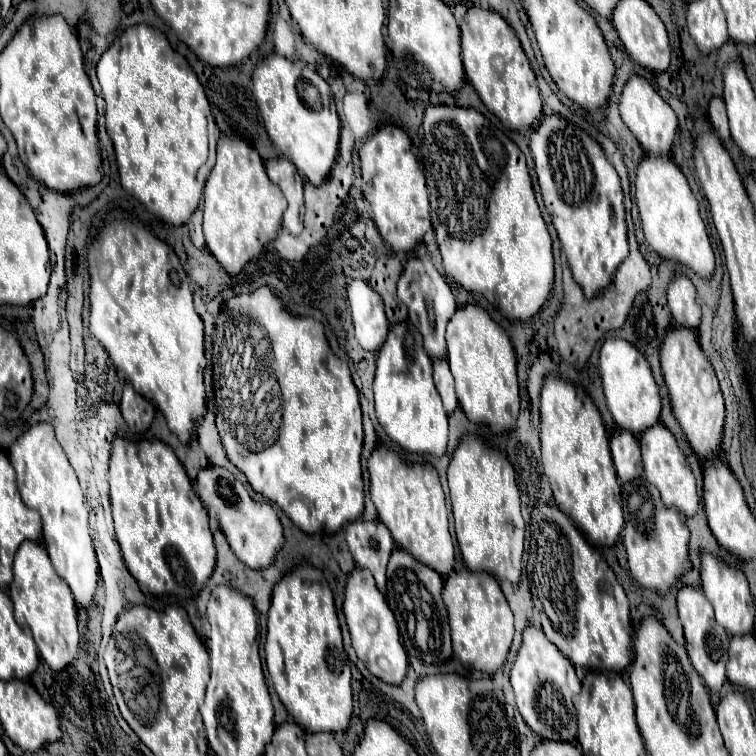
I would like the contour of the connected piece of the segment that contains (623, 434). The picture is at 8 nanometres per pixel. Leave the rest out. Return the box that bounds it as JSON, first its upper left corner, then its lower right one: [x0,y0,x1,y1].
[610,430,642,482]

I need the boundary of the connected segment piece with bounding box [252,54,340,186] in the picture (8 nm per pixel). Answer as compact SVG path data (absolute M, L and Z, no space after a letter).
M272 54L266 56L254 70L252 84L254 84L254 96L258 110L264 120L264 128L278 152L278 156L288 158L298 172L314 186L320 186L324 178L330 174L332 164L338 154L338 140L340 140L340 120L336 114L334 98L330 86L322 80L322 110L314 112L304 106L300 94L298 94L298 82L302 78L304 66L298 58L286 60L284 56Z

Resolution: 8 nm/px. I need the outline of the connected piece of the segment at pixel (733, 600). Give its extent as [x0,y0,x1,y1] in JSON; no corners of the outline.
[700,554,754,636]

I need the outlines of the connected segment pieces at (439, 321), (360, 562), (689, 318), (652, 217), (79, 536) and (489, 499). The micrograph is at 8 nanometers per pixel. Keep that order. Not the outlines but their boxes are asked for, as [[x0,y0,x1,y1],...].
[[398,258,456,360],[346,522,394,592],[668,276,700,330],[636,156,714,280],[8,424,100,608],[448,436,524,584]]

